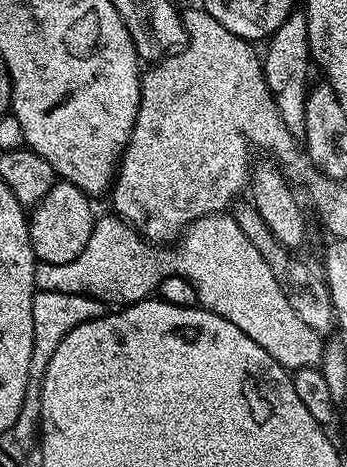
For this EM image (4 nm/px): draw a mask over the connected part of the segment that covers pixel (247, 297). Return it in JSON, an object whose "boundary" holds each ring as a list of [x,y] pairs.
{"boundary":[[[112,212],[106,214],[106,218],[98,217],[94,221],[91,240],[87,240],[87,248],[83,248],[75,260],[67,260],[67,264],[38,262],[33,281],[37,290],[77,293],[120,308],[130,306],[133,302],[142,302],[156,291],[167,276],[178,274],[195,288],[201,309],[215,312],[215,316],[223,316],[223,320],[231,320],[235,328],[247,332],[247,336],[251,336],[251,340],[255,340],[255,344],[259,344],[267,356],[274,358],[286,370],[292,372],[308,366],[320,367],[323,356],[322,335],[307,328],[307,324],[295,316],[295,308],[287,304],[287,296],[283,296],[279,284],[275,284],[275,276],[271,276],[271,268],[267,268],[267,260],[255,252],[251,240],[247,240],[247,236],[237,230],[235,220],[228,213],[207,214],[204,218],[198,218],[180,235],[179,244],[170,246],[154,244],[142,238],[124,218],[118,218]]]}

